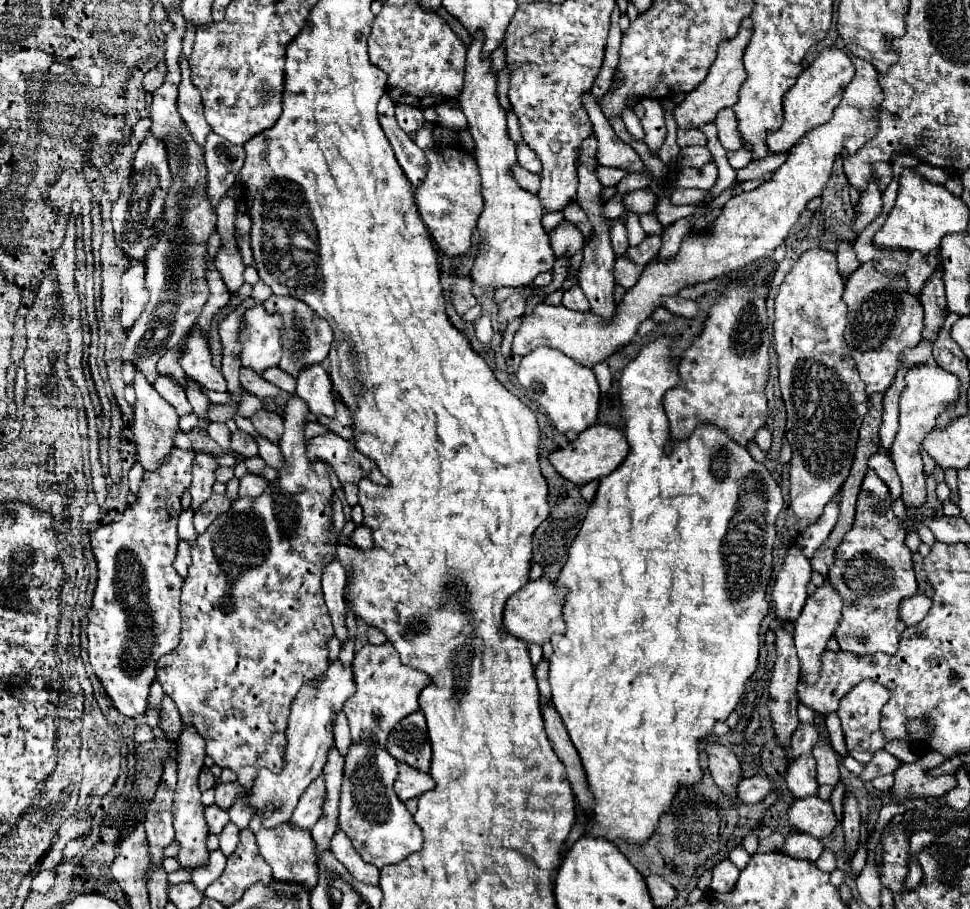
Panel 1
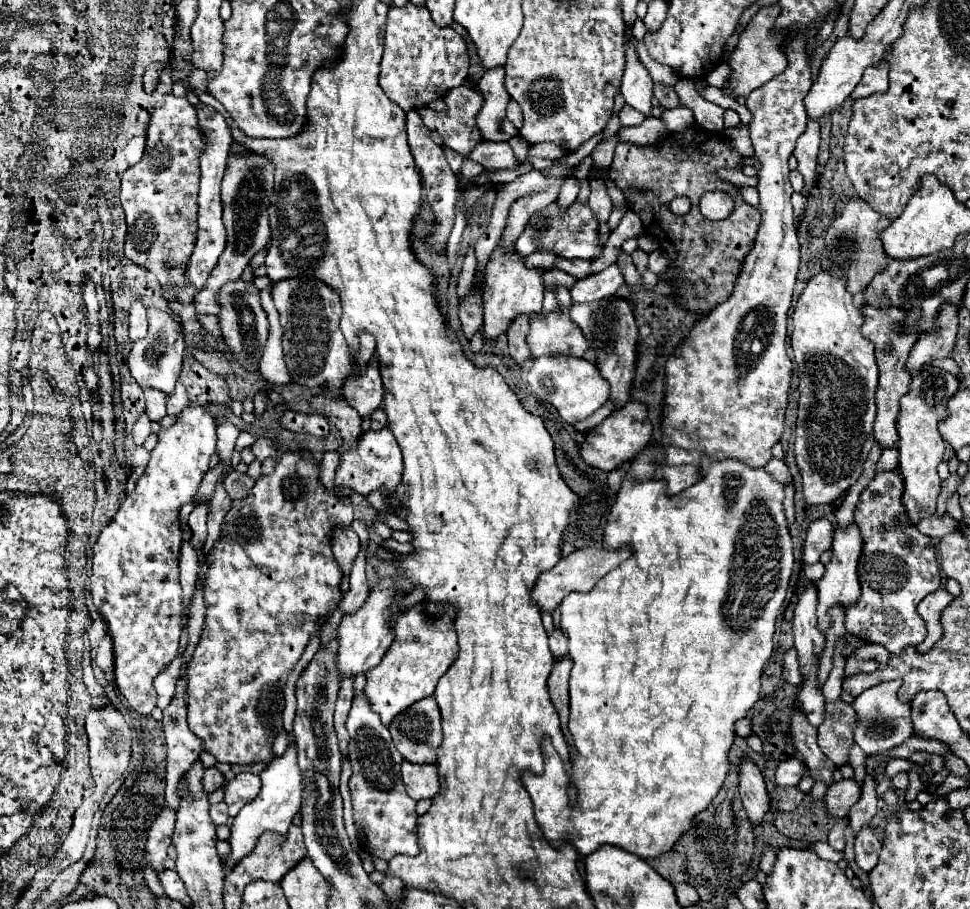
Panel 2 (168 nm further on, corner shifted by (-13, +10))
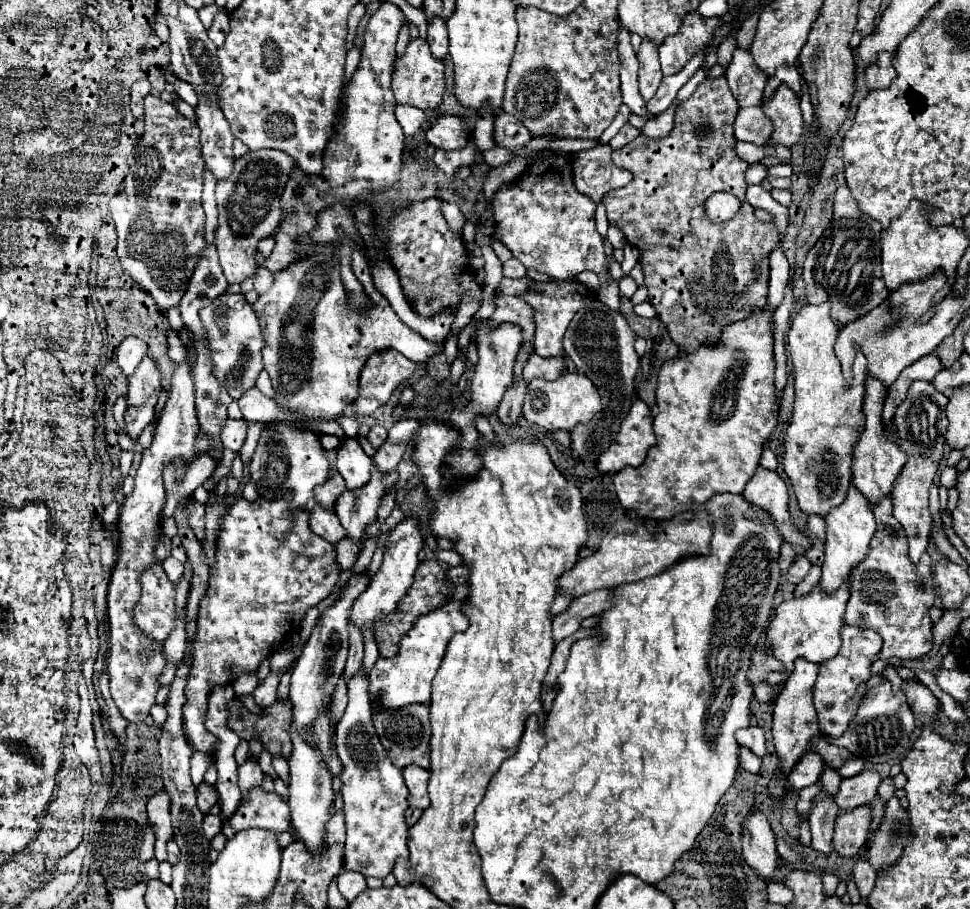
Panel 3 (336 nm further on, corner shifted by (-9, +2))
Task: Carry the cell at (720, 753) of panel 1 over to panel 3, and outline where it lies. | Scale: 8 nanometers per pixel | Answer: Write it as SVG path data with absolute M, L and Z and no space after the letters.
M760 810L748 812L742 822L742 850L748 866L762 876L764 880L772 880L774 868L778 866L776 854L776 838Z

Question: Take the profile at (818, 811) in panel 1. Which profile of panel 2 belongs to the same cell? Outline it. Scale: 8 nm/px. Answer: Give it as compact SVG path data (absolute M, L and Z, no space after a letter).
M844 778L834 782L826 792L826 806L834 818L846 818L848 810L860 800L862 786L856 784L854 778Z

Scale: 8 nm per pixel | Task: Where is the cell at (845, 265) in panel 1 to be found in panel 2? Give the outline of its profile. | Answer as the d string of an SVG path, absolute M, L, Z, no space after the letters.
M854 196L846 204L844 212L828 226L824 234L824 250L822 250L822 270L832 272L836 278L846 278L846 290L850 294L864 292L874 274L888 266L888 256L884 254L880 232L890 224L890 218L872 210L862 198Z

